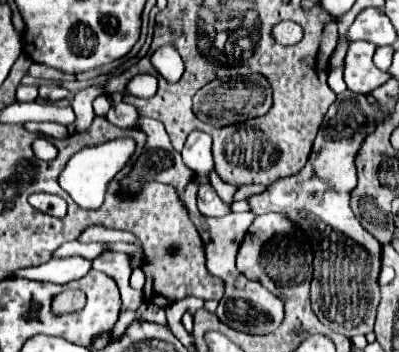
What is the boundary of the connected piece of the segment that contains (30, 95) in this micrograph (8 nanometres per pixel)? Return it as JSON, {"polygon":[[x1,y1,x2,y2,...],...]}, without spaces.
{"polygon":[[19,85,17,87,17,99,19,101,35,101,37,99,37,87,35,85]]}

